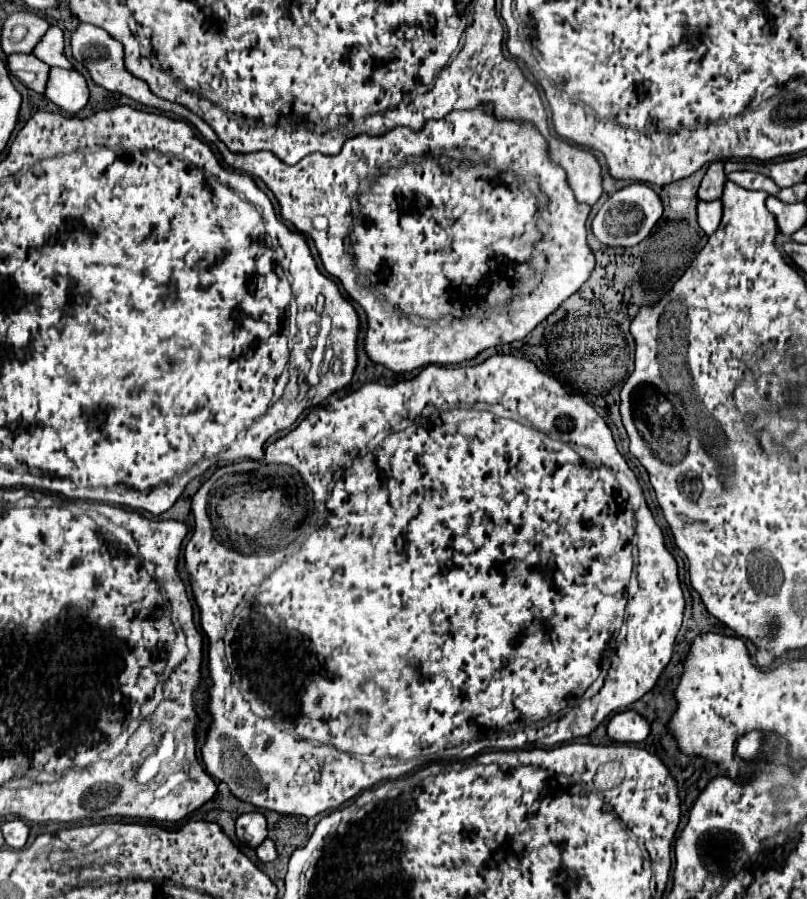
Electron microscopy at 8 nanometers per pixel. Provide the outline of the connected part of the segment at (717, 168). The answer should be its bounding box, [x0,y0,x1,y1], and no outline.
[697,162,725,200]

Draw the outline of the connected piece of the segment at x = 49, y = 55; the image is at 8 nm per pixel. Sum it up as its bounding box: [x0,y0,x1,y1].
[33,24,71,68]

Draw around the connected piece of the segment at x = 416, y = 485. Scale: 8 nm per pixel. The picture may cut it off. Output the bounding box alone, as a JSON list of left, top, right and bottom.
[185,354,685,818]

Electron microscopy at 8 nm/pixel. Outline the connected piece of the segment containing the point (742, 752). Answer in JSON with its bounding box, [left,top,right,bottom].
[737,732,761,760]

